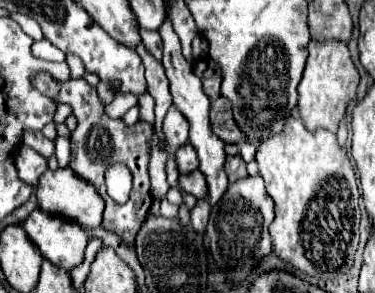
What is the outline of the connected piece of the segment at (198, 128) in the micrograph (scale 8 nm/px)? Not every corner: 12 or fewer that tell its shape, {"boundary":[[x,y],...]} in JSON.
{"boundary":[[171,19],[163,21],[163,67],[173,105],[207,175],[209,201],[227,189],[225,143],[211,131],[209,99]]}

